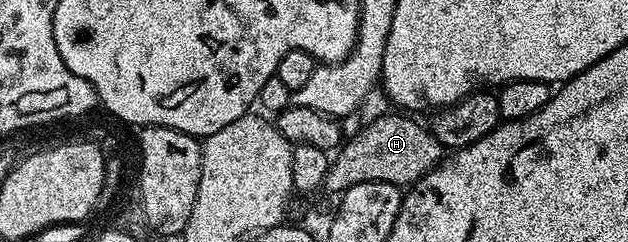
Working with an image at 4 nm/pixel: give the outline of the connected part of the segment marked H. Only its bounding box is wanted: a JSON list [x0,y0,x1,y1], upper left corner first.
[322,113,445,193]

